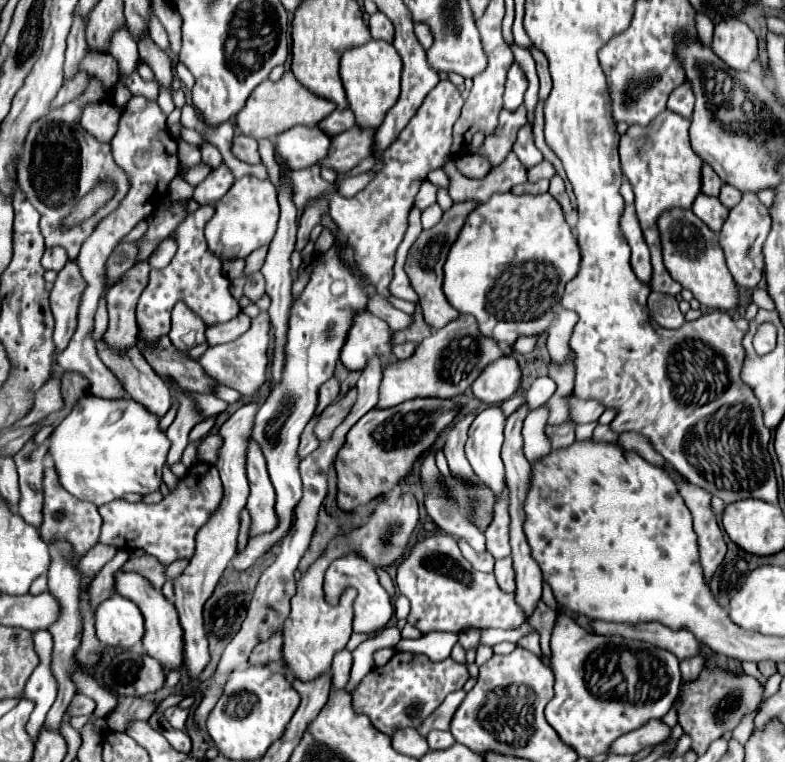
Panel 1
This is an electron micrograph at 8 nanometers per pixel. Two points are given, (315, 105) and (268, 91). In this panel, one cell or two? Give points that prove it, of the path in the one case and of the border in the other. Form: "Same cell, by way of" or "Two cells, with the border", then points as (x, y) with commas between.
Same cell, by way of (292, 98)

